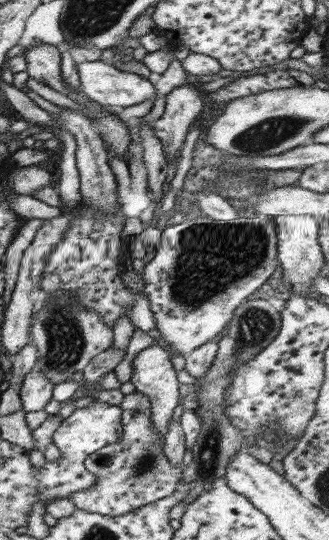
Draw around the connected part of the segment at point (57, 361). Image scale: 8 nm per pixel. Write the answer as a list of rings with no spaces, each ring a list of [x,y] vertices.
[[[56,289],[51,295],[41,297],[41,304],[31,320],[29,342],[40,354],[32,371],[44,373],[53,385],[72,379],[74,372],[80,372],[93,356],[112,342],[112,328],[102,322],[97,312],[79,307],[75,302],[77,298],[70,291]]]

